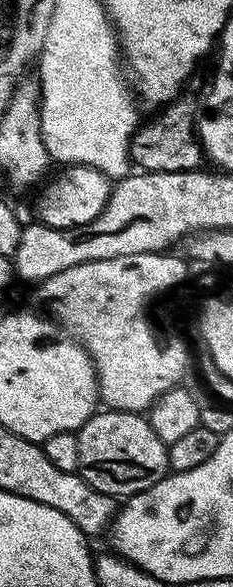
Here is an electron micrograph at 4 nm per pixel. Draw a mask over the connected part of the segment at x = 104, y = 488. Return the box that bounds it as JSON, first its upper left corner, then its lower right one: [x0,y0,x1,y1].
[75,408,171,494]

